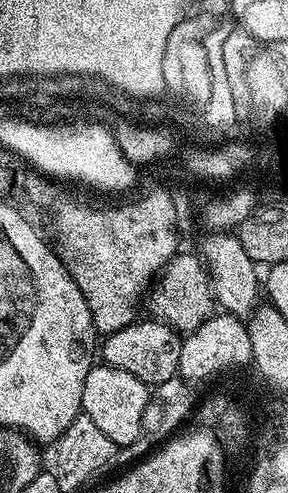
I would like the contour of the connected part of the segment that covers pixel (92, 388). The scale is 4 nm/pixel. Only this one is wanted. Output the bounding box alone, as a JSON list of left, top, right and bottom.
[80,363,149,447]

